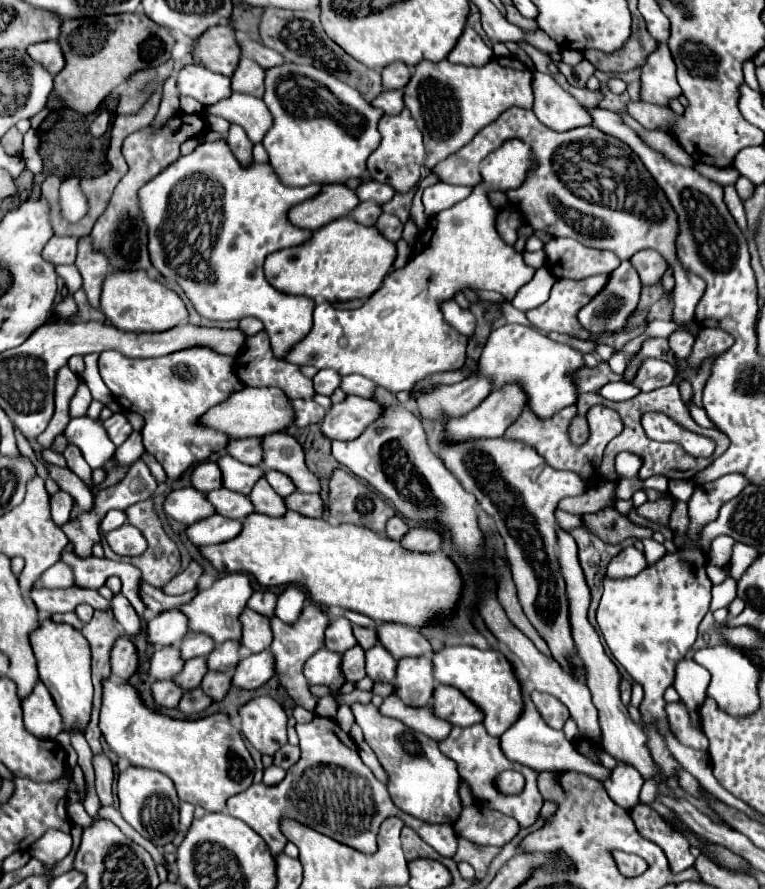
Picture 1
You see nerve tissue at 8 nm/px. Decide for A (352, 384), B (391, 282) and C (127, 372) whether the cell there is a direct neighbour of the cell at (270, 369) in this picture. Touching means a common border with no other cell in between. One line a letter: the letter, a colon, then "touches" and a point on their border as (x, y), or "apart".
A: apart
B: touches (291, 363)
C: touches (236, 374)

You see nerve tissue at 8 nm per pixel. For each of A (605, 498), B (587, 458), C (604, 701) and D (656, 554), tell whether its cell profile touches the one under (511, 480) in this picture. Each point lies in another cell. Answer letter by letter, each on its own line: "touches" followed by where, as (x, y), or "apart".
A: touches (571, 495)
B: touches (545, 461)
C: touches (566, 589)
D: apart

